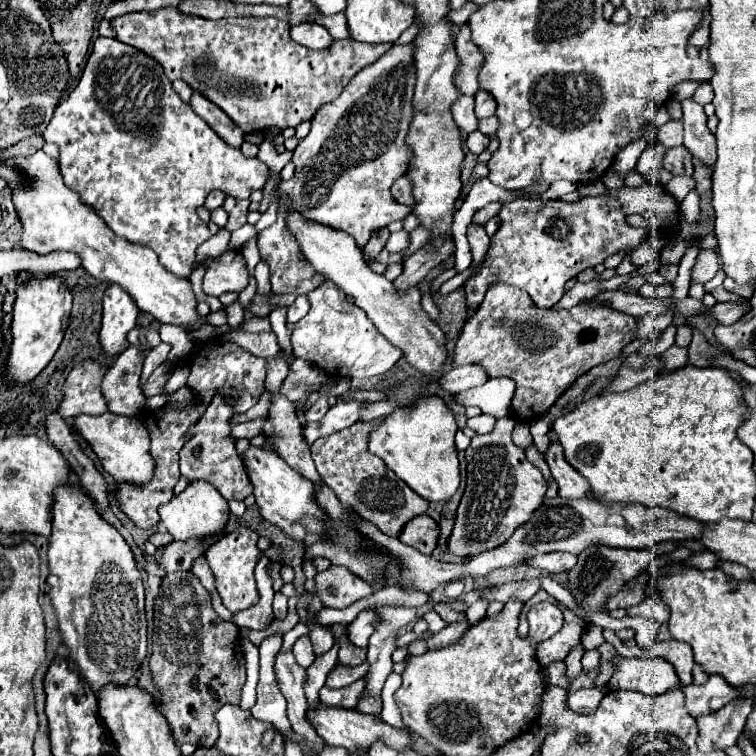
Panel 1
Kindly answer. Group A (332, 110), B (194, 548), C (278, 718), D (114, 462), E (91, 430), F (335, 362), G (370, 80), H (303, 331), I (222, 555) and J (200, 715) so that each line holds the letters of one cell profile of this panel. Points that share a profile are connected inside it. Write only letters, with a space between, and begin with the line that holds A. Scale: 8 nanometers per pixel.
A G
B
C
D E
F H
I
J

